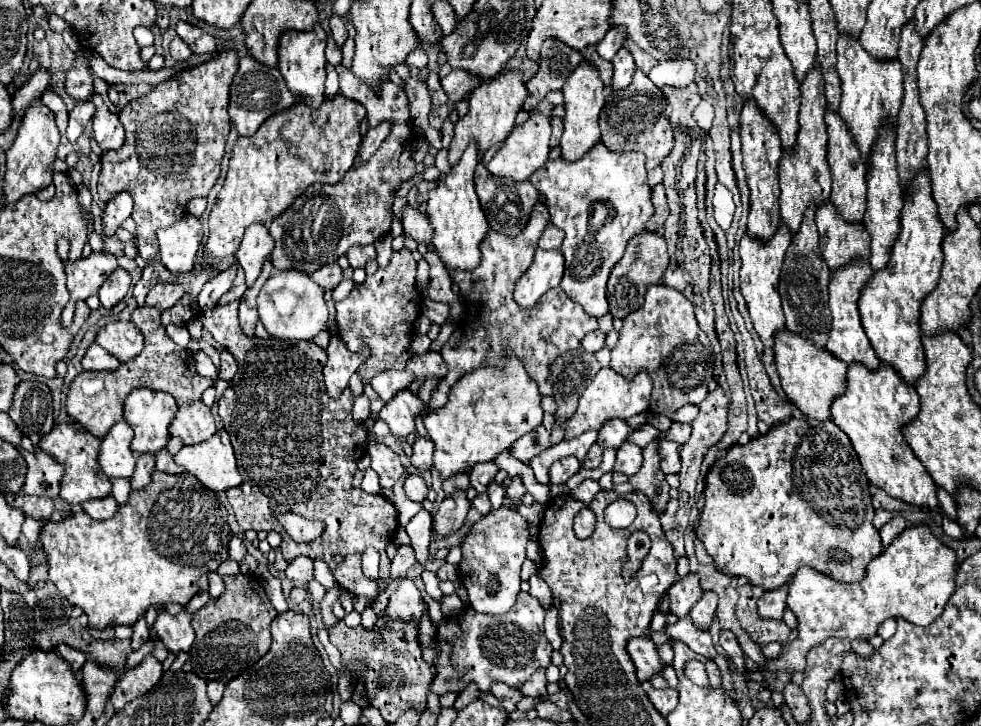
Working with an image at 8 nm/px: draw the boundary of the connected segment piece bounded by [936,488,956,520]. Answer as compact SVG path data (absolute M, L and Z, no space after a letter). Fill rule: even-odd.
M936 488L936 498L938 498L938 504L940 508L954 520L954 514L956 514L956 504L952 500L952 496L944 490L944 488Z

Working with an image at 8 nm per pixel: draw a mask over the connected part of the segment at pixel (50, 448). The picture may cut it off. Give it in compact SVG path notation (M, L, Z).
M62 422L56 424L46 436L40 440L40 448L48 454L52 454L58 462L66 466L66 474L60 484L60 498L66 500L70 506L80 506L86 500L104 498L112 492L112 482L108 476L104 476L96 464L100 438L92 436L88 430L84 430L78 422Z

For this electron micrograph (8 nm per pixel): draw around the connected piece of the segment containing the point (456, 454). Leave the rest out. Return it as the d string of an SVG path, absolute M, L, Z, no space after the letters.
M504 352L504 366L482 366L458 380L454 388L450 390L450 400L438 408L438 412L428 412L422 416L424 426L430 434L430 440L436 444L434 450L434 466L440 470L442 478L450 478L456 472L470 472L470 468L476 462L490 462L496 458L496 454L504 452L508 446L512 446L518 438L532 432L542 422L542 406L540 406L540 392L538 386L526 376L526 370L514 356L514 352Z

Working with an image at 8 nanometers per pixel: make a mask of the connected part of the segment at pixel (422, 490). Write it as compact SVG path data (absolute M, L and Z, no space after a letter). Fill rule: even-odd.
M410 474L404 482L404 494L414 500L414 502L422 502L426 498L426 492L428 492L428 486L426 482L420 478L420 476L414 476Z

